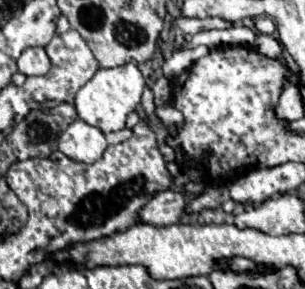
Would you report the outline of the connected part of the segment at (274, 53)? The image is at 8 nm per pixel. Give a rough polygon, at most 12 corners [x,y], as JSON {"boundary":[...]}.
{"boundary":[[258,35],[254,49],[280,59],[282,47],[272,35]]}

